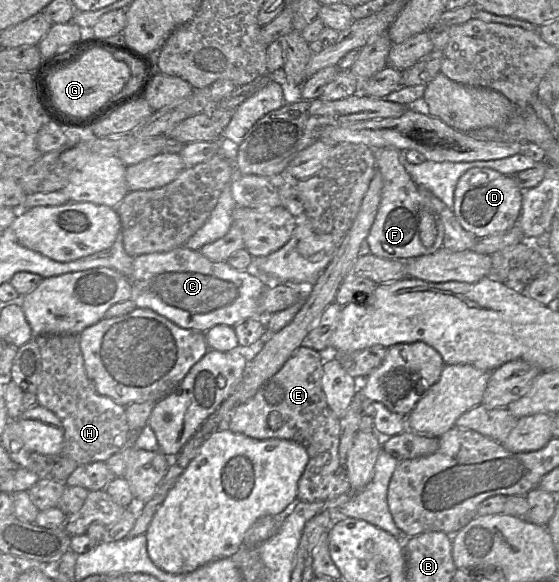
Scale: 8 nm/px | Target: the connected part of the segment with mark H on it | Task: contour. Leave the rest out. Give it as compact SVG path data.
M36 335L41 353L41 373L37 386L37 403L52 411L64 427L60 457L85 465L105 462L129 444L129 425L126 409L109 397L99 395L86 375L79 335Z

